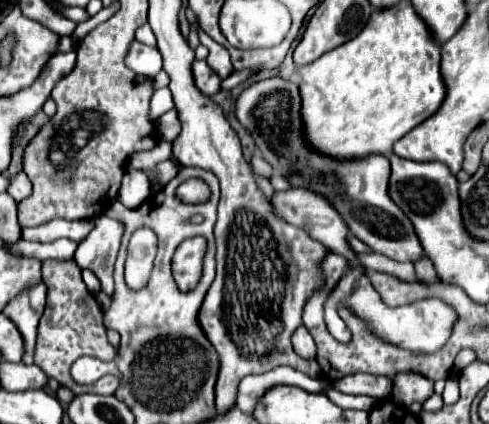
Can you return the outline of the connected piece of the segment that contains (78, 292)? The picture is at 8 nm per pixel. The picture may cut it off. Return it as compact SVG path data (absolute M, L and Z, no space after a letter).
M72 259L68 261L44 261L42 263L42 281L48 287L46 311L38 325L38 341L34 363L48 375L54 377L60 385L68 387L74 395L80 393L96 393L96 395L112 395L118 387L118 379L100 379L92 385L78 385L70 377L70 365L84 355L98 357L102 361L112 361L116 357L116 349L110 345L106 337L106 327L102 321L102 307L96 297L86 289L80 269Z

